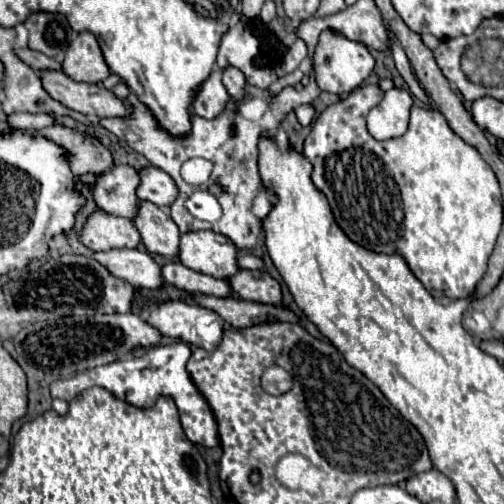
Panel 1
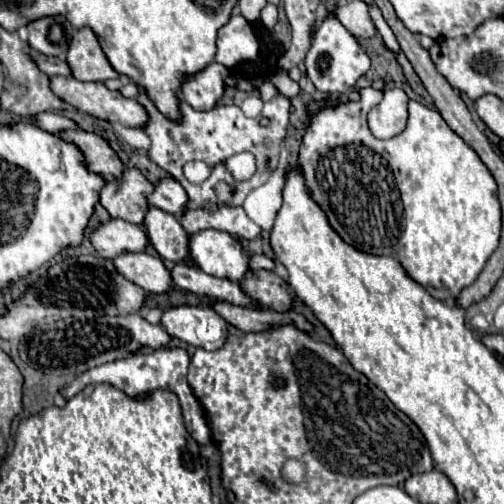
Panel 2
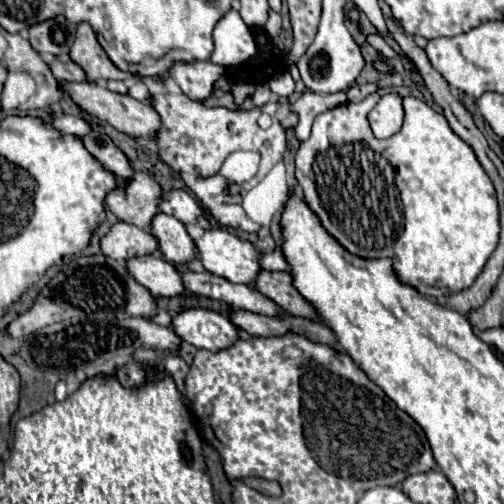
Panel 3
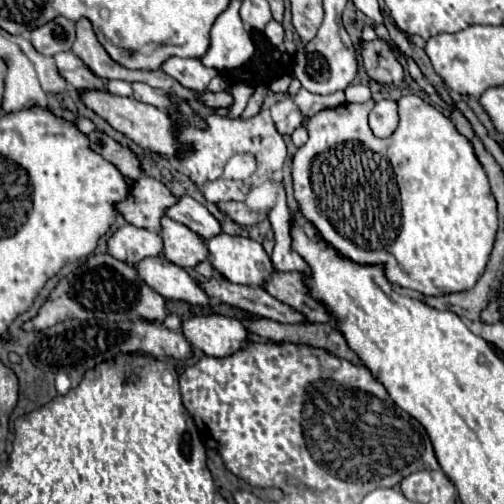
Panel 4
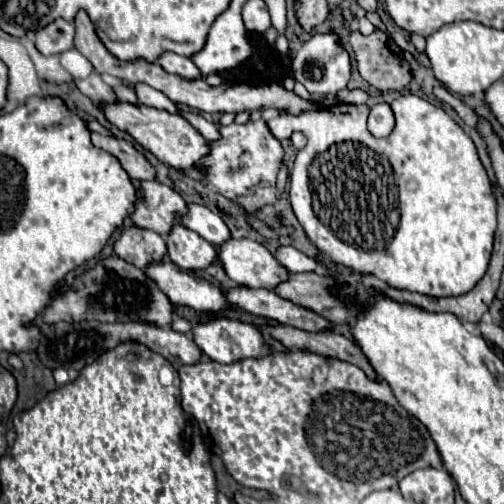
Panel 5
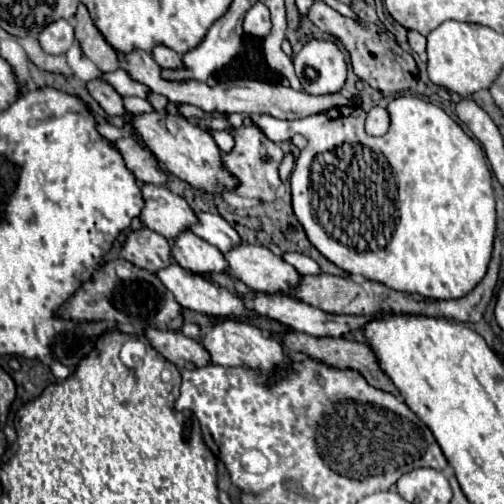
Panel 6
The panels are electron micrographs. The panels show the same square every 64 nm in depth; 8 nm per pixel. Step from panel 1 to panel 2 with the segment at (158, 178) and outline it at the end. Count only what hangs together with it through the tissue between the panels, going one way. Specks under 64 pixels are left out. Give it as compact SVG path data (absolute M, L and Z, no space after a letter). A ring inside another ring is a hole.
M166 178L160 184L156 184L152 196L148 196L148 202L168 214L182 216L182 212L186 210L186 204L188 204L188 194L176 180Z

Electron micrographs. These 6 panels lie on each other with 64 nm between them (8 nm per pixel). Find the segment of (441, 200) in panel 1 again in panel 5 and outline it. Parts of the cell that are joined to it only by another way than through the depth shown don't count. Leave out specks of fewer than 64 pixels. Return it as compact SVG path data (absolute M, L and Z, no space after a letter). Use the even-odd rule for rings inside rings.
M414 94L398 96L392 108L396 126L384 140L374 138L366 128L368 106L336 104L300 116L282 114L278 118L266 118L272 134L278 134L278 130L298 130L308 138L306 148L298 152L290 172L292 210L308 240L338 266L376 276L392 288L434 298L466 294L484 276L492 254L496 200L490 178L470 136L442 108Z

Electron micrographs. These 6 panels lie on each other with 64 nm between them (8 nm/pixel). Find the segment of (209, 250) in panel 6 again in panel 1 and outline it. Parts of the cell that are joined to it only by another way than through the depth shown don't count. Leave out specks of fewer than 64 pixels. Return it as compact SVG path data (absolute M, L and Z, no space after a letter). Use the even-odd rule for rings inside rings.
M140 202L140 214L134 224L140 230L142 244L150 254L160 254L164 258L178 256L180 230L164 208L152 202Z

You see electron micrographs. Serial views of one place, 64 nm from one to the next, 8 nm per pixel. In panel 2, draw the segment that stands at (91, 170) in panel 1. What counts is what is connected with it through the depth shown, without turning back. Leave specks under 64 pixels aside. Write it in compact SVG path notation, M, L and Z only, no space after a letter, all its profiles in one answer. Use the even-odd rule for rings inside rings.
M70 130L70 132L58 132L60 138L74 142L86 156L88 168L92 172L98 172L100 176L108 180L116 180L124 174L124 164L118 158L118 154L110 148L108 140L94 132L84 132L84 130Z

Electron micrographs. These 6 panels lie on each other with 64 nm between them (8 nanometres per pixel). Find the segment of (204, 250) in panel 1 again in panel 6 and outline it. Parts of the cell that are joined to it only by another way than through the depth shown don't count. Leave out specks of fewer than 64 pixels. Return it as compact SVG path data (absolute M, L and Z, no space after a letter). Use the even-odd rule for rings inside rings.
M242 244L240 248L228 252L226 260L230 262L230 272L258 292L286 294L302 280L294 266L264 246Z

